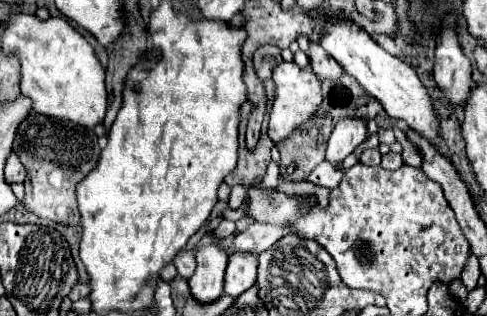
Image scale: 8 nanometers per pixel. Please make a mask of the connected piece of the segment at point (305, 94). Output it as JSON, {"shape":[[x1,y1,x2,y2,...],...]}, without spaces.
{"shape":[[285,61,279,63,273,69,273,81,275,81,275,101,269,117,269,137,275,143,279,143,317,115,323,101,323,93,319,77,315,77,311,69,299,67,295,63,285,63]]}

